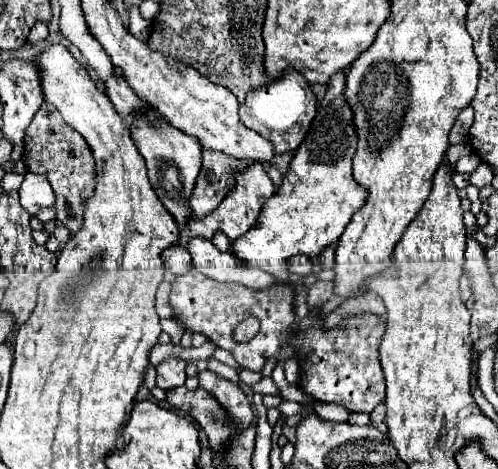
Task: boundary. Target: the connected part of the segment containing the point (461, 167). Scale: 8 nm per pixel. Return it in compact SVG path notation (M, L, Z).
M472 152L472 154L468 154L468 156L462 156L458 162L456 162L456 172L474 172L476 168L478 168L478 164L480 164L482 160L480 160L480 156L476 154L476 152Z

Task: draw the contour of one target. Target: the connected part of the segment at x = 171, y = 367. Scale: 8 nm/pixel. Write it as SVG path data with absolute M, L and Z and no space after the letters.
M170 358L170 360L162 362L162 364L158 364L156 366L158 388L172 390L176 386L182 386L184 380L186 380L184 368L186 368L186 362L184 360L176 360L176 358Z

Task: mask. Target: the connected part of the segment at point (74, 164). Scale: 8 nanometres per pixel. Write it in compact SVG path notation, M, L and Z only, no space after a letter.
M44 102L28 126L22 158L30 172L44 174L48 178L56 196L58 220L70 230L70 234L76 234L84 222L84 204L92 198L96 186L94 156L88 142L72 126L64 124L64 118L56 108L52 108L52 104Z

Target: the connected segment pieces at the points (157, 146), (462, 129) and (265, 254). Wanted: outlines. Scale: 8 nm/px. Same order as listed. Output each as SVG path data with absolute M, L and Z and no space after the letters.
M164 120L160 128L152 128L152 124L130 124L130 132L138 152L146 160L148 178L156 196L166 206L166 210L176 218L176 222L184 226L192 216L188 198L194 188L196 176L200 172L200 162L202 162L200 142L194 136L188 136L186 132L180 132L178 128L172 128L168 120Z
M466 106L458 114L458 118L450 130L450 144L458 144L458 142L464 142L468 138L468 130L472 126L472 120L474 120L474 110L472 110L472 106Z
M338 96L328 106L318 108L318 114L316 114L304 142L294 152L294 158L290 162L290 170L286 172L280 190L272 198L268 198L268 202L262 206L256 226L232 242L230 252L244 266L260 268L260 270L272 274L276 282L282 282L282 284L290 282L288 260L294 254L318 258L326 246L332 246L342 236L344 228L352 220L352 214L356 210L360 210L366 202L366 196L368 196L366 190L352 180L352 156L354 156L354 152L356 152L356 130L352 124L352 110L344 102L344 96Z

